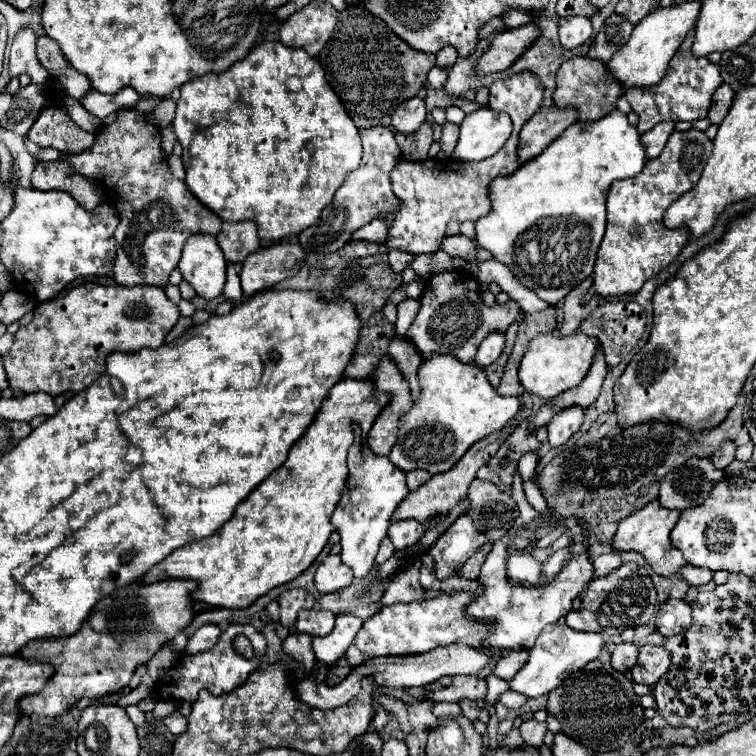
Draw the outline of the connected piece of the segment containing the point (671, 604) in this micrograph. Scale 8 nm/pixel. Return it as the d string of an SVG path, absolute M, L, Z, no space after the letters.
M668 599L658 609L656 627L662 633L662 637L674 637L684 633L692 623L692 611L690 605L682 599Z

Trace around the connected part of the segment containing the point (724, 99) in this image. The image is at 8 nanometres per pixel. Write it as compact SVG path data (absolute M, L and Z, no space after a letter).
M726 83L720 85L720 89L716 89L712 107L710 107L710 111L708 111L710 123L714 123L714 125L720 125L720 123L722 123L722 119L726 117L728 109L730 109L730 105L732 105L732 99L734 99L734 91L732 91Z

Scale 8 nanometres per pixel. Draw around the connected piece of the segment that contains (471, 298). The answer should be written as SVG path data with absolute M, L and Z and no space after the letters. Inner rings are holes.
M468 271L436 273L424 287L422 307L408 331L408 341L418 347L424 361L434 353L446 353L462 363L472 363L482 339L494 331L506 333L506 329L516 321L518 313L520 307L516 301L488 307L482 301L478 281Z

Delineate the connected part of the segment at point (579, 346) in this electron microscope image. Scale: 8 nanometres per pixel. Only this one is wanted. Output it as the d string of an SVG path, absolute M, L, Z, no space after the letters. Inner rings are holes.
M548 333L532 339L528 343L528 351L520 361L520 371L518 371L524 389L542 399L554 399L560 393L576 387L586 377L598 345L600 343L596 337L588 337L584 333L574 333L568 337Z

